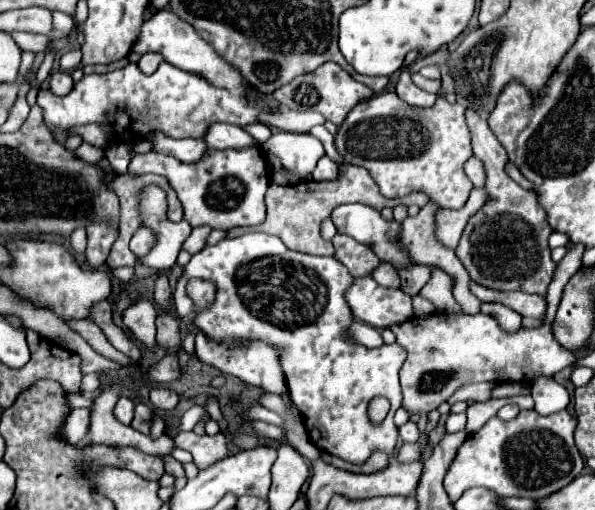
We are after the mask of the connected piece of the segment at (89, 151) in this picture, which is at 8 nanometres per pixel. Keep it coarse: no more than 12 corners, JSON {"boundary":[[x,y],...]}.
{"boundary":[[82,142],[74,154],[86,164],[104,158],[104,150]]}

